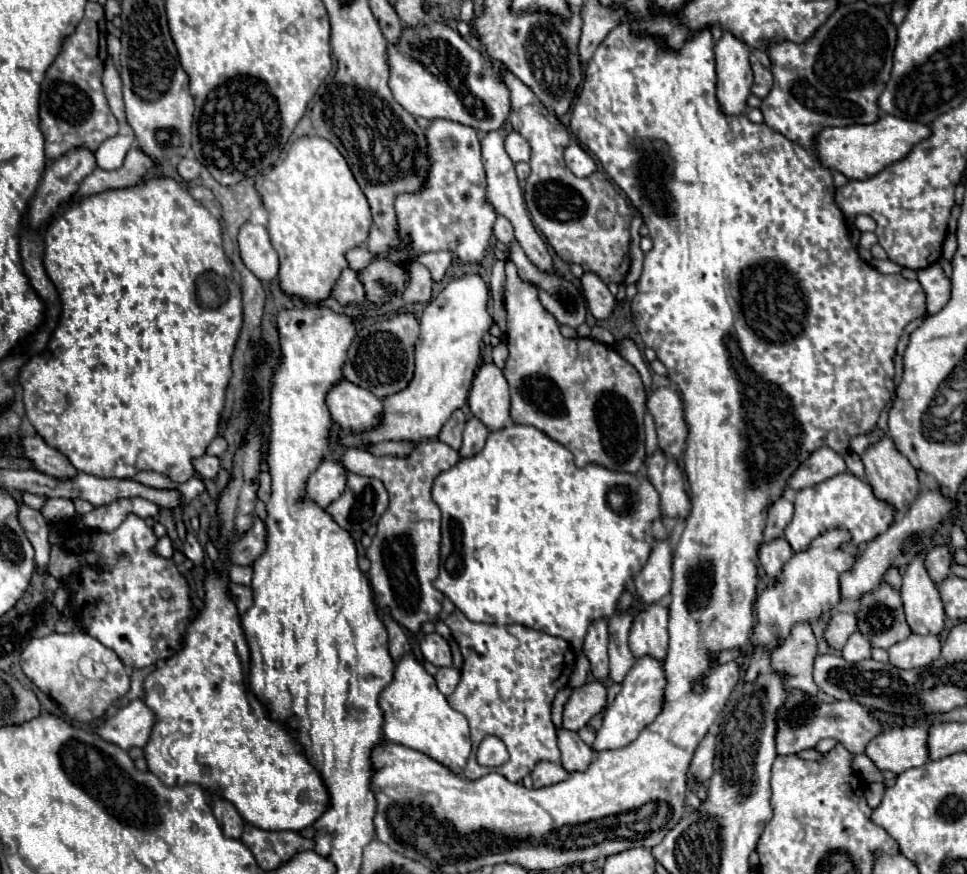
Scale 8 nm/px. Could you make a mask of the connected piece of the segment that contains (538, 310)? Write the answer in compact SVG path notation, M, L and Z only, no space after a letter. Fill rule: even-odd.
M506 262L506 312L508 312L508 362L504 366L504 378L510 384L510 416L516 424L530 424L550 436L554 442L562 444L574 454L578 466L590 462L600 464L610 470L636 474L644 466L646 446L644 446L644 410L646 392L642 380L632 364L628 364L614 346L594 342L592 338L564 338L558 330L554 316L544 310L538 300L536 288L520 280L516 266Z

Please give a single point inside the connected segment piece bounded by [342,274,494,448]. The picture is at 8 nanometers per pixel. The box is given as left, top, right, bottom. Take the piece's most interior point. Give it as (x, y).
(452, 326)

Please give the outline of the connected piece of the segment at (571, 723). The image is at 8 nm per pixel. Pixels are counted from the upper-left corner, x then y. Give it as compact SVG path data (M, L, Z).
M588 682L576 690L564 706L564 728L578 732L588 720L606 708L606 688L600 682Z

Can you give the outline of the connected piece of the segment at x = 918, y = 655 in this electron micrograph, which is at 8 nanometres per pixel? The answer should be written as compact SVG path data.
M910 634L904 642L888 648L890 664L896 668L920 668L928 666L940 656L940 640L936 636Z

